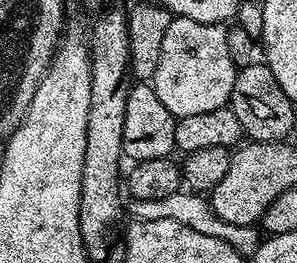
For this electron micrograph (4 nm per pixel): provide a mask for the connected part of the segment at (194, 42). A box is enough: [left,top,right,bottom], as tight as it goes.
[153,17,236,119]

